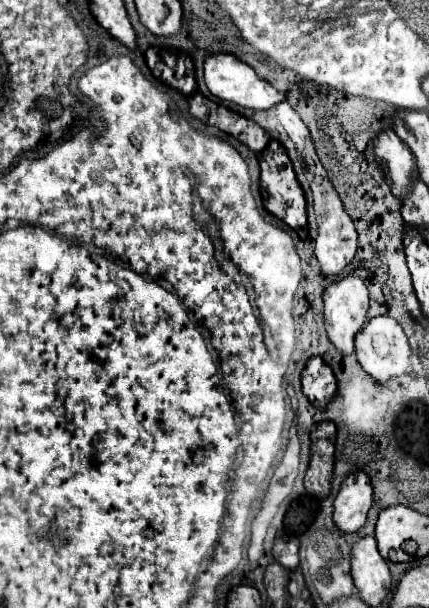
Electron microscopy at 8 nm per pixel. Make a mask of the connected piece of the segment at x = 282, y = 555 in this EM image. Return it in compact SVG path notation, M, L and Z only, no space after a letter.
M278 538L274 544L274 554L276 554L276 560L288 570L294 570L298 566L298 548L292 540L286 542Z

